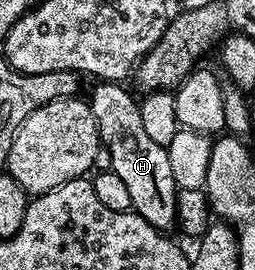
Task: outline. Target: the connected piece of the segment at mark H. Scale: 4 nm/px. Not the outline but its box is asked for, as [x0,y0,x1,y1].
[87,82,179,230]

